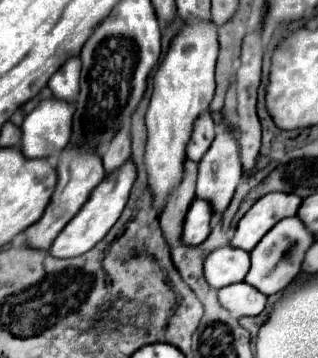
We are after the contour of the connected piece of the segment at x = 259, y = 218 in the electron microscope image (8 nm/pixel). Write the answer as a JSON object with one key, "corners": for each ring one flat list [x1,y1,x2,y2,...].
{"corners":[[272,192,268,196,262,196,240,220,232,246,248,252,254,250,254,246,264,238,268,230,272,230,274,224,278,224,282,218,296,216,300,204,302,198,296,194]]}

